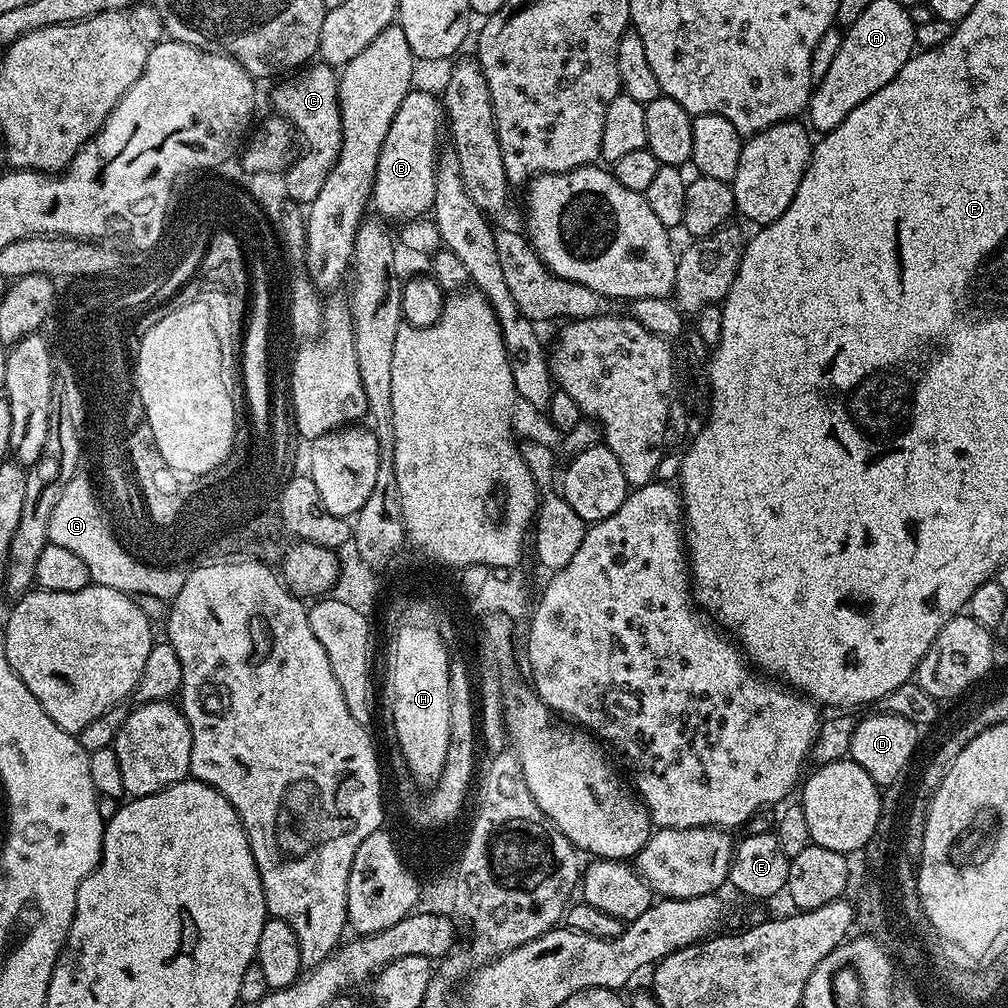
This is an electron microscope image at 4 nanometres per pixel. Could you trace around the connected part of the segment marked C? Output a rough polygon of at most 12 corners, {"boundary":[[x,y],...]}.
{"boundary":[[314,62],[279,81],[273,111],[306,140],[282,183],[312,203],[341,152],[339,75]]}

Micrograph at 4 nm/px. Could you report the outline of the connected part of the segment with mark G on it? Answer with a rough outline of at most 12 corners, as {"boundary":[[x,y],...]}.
{"boundary":[[66,482],[48,543],[86,562],[92,583],[171,602],[185,573],[122,572],[128,552],[91,492]]}

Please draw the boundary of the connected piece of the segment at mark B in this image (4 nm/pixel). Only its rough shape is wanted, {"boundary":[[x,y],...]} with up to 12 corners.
{"boundary":[[402,98],[370,201],[388,222],[431,213],[443,103]]}

